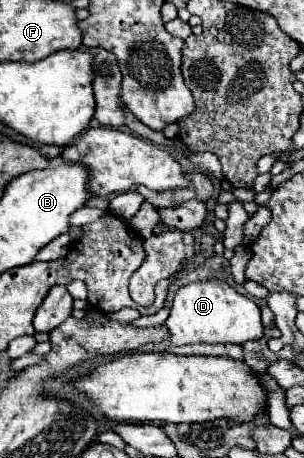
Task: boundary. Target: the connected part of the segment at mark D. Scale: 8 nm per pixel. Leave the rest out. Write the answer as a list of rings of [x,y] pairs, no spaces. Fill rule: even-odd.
[[[209,278],[191,282],[177,290],[171,306],[171,314],[165,322],[169,328],[171,344],[243,344],[247,340],[259,340],[263,336],[263,324],[259,306],[251,300],[241,296],[221,278]]]

